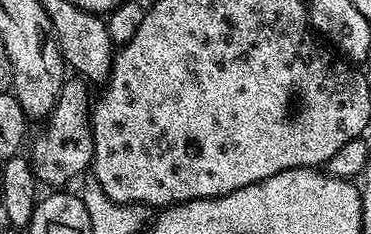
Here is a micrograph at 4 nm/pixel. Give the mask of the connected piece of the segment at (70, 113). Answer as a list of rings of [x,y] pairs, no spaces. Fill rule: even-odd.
[[[79,77],[65,78],[62,89],[58,93],[58,101],[54,105],[50,114],[43,120],[40,132],[33,134],[30,139],[30,147],[32,143],[32,155],[30,154],[30,162],[32,171],[36,175],[37,180],[41,184],[44,183],[48,189],[64,189],[69,186],[71,179],[76,179],[80,174],[87,172],[92,166],[92,158],[94,157],[94,137],[92,136],[92,108],[93,100],[88,100],[89,84]]]

